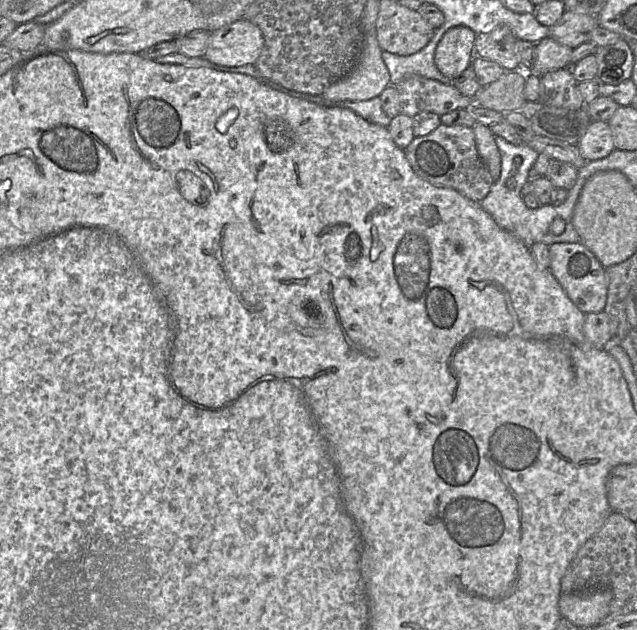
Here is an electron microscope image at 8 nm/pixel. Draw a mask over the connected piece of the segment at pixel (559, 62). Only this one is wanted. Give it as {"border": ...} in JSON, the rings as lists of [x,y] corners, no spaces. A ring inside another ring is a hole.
{"border":[[[548,36],[536,43],[532,72],[526,74],[542,76],[550,71],[570,67],[572,51],[571,47]]]}

